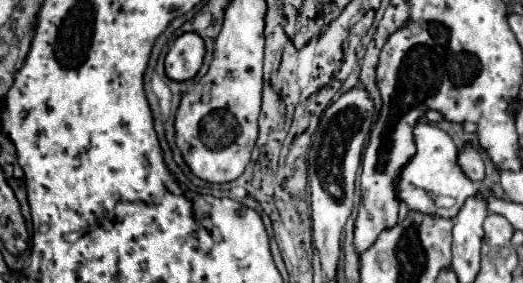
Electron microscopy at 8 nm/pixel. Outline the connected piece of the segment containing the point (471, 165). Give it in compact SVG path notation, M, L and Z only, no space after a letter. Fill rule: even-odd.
M466 144L458 152L458 164L470 180L482 181L482 178L485 178L485 165L482 162L481 153L472 144Z

